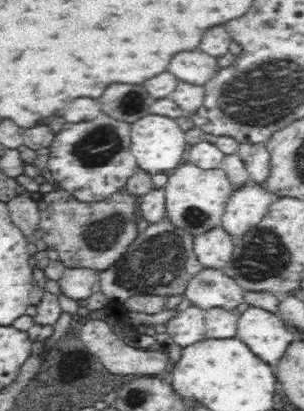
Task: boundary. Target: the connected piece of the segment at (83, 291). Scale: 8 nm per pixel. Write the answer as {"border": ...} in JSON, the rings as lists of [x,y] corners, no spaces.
{"border":[[[66,268],[57,285],[72,300],[89,299],[91,295],[101,291],[98,272],[84,268]]]}

